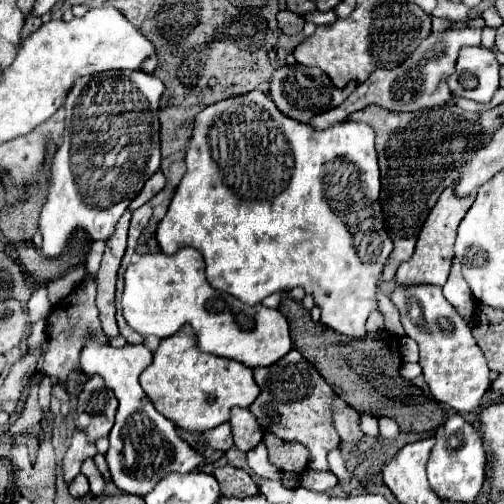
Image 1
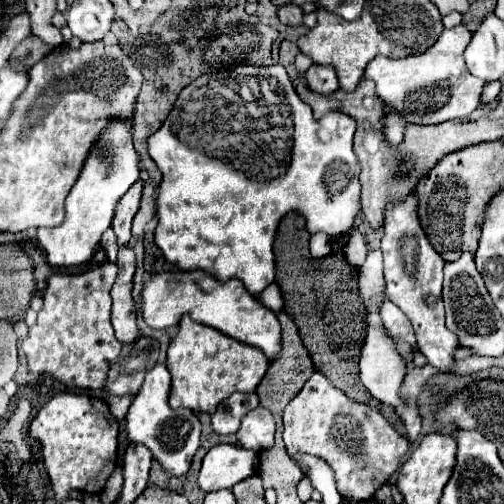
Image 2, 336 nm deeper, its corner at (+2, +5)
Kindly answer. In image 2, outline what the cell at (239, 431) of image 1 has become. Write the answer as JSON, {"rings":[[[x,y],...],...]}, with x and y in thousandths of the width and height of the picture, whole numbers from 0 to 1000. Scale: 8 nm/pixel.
{"rings":[[[512,808],[480,831],[480,843],[472,851],[472,875],[484,891],[520,895],[544,883],[544,827],[532,812]]]}

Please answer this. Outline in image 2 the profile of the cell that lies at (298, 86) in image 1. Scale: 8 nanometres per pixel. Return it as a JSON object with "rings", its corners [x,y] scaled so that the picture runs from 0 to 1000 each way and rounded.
{"rings":[[[615,129],[615,137],[599,153],[607,161],[607,173],[619,177],[623,185],[655,188],[671,177],[671,153],[667,153],[667,141],[659,133]]]}

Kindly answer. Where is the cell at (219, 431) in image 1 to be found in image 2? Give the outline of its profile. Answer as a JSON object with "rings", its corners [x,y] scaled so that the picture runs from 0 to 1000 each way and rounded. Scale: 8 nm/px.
{"rings":[[[464,780],[448,796],[440,796],[421,823],[421,851],[433,863],[468,859],[476,847],[476,831],[512,808],[508,780]]]}

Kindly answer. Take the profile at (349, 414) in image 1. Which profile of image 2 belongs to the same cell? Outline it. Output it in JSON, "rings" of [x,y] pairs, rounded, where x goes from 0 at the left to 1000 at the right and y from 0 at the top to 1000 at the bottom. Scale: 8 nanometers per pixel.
{"rings":[[[623,740],[567,804],[563,879],[575,903],[599,895],[647,911],[667,938],[671,974],[706,994],[734,990],[790,931],[794,907],[810,895],[810,875],[746,812],[698,796],[639,740]]]}

